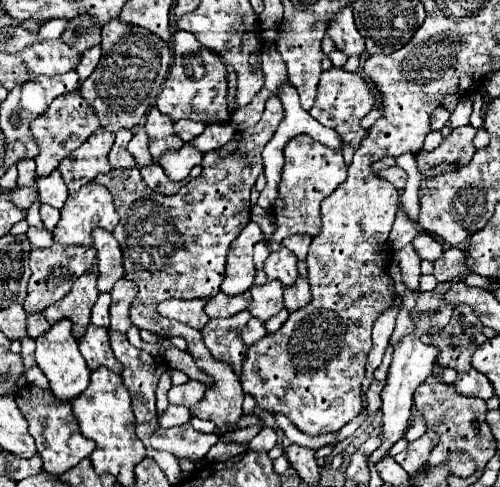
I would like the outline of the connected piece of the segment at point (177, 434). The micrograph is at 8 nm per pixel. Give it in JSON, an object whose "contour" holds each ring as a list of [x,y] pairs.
{"contour":[[[190,423],[176,429],[158,427],[152,433],[152,447],[156,451],[168,451],[176,459],[190,459],[190,461],[200,461],[218,440],[219,436],[215,433],[198,433],[196,429],[192,429]]]}

